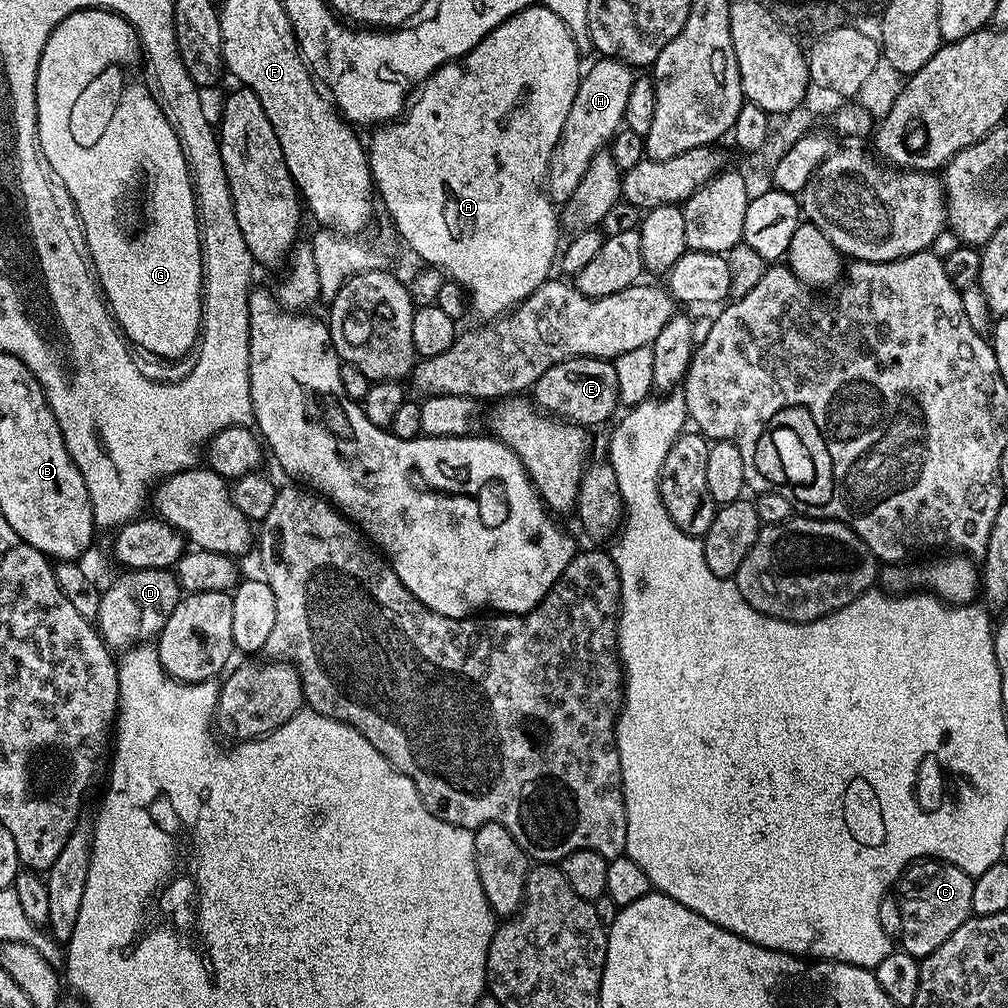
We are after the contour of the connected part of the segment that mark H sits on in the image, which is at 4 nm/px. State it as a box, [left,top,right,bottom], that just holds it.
[546,58,634,206]

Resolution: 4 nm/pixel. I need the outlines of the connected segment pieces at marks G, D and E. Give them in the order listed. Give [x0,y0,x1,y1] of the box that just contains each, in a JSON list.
[[36,8,206,360],[94,568,182,650],[530,356,620,424]]

